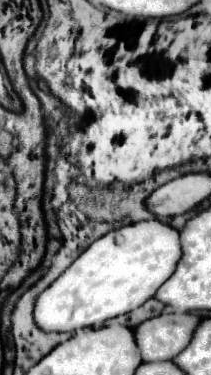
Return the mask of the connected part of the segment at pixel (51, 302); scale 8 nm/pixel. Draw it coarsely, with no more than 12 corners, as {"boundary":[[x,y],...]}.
{"boundary":[[179,230],[95,240],[39,298],[47,332],[101,326],[155,296]]}

